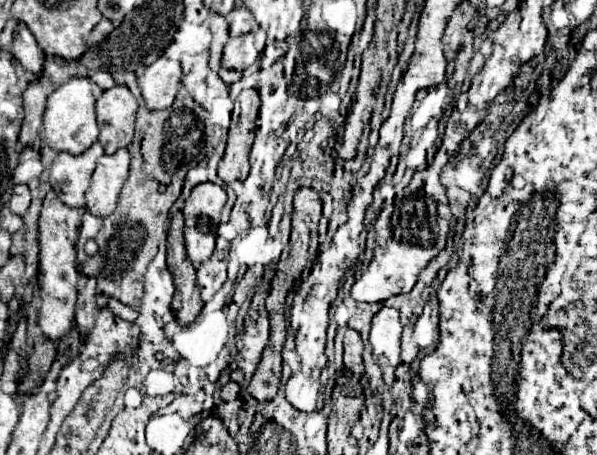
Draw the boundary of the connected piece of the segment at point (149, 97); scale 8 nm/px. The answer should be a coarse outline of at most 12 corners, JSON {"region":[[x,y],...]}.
{"region":[[158,58],[136,78],[148,110],[174,102],[182,68]]}

